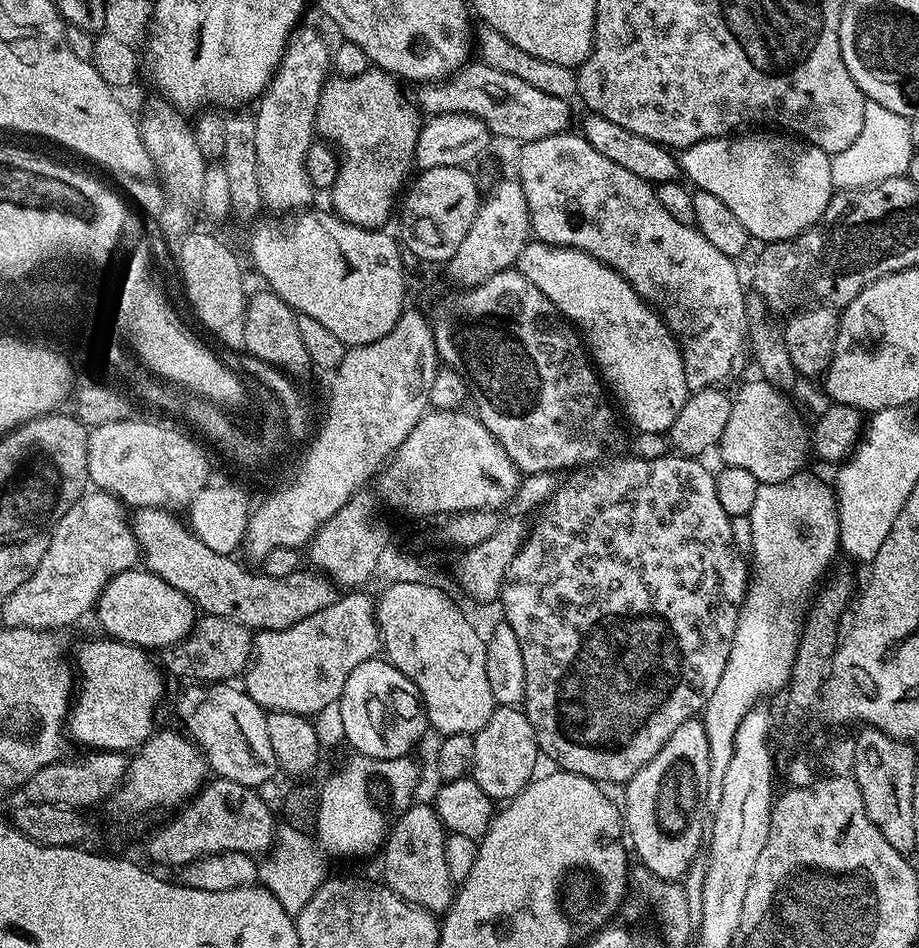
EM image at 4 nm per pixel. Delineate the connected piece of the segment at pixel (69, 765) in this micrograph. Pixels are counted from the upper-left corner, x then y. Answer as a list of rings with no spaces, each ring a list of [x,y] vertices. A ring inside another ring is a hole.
[[[92,750],[81,760],[61,758],[50,766],[42,766],[38,774],[31,776],[22,789],[23,799],[33,804],[57,804],[63,808],[88,810],[91,804],[113,795],[124,783],[124,775],[128,773],[129,757],[122,752],[105,752]]]

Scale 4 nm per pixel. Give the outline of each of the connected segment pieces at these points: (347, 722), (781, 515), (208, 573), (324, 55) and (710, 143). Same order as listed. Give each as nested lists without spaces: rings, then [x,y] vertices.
[[[384,658],[367,660],[353,670],[350,678],[346,678],[339,708],[340,728],[349,746],[356,751],[353,753],[370,760],[393,760],[409,755],[424,731],[427,733],[430,728],[414,682]]]
[[[804,475],[791,476],[782,484],[760,485],[754,510],[748,516],[753,531],[750,560],[753,560],[754,575],[744,595],[744,605],[740,607],[726,670],[722,670],[722,678],[718,678],[718,686],[702,713],[706,742],[710,742],[710,782],[704,799],[708,810],[714,810],[722,798],[722,778],[730,766],[730,758],[734,758],[734,738],[742,718],[763,701],[760,700],[763,696],[779,688],[781,691],[787,685],[800,637],[802,609],[829,571],[828,563],[836,552],[838,556],[836,493],[822,481]]]
[[[142,508],[131,517],[132,532],[140,547],[142,564],[147,571],[153,572],[162,578],[174,590],[191,598],[201,613],[209,616],[221,616],[227,620],[238,622],[249,630],[286,630],[294,626],[294,622],[302,622],[302,618],[310,618],[310,614],[318,614],[326,606],[330,606],[338,599],[337,585],[333,584],[327,576],[315,571],[297,570],[288,576],[266,576],[247,572],[232,556],[218,554],[218,550],[210,550],[206,542],[193,536],[186,527],[183,519],[175,520],[165,508]]]
[[[297,27],[289,36],[280,65],[255,105],[254,146],[258,150],[260,203],[272,214],[292,214],[307,209],[314,195],[306,174],[306,150],[314,143],[318,98],[324,83],[330,79],[332,54],[330,44],[314,29],[304,27]]]
[[[744,134],[710,138],[683,149],[678,156],[681,173],[685,177],[688,175],[696,188],[722,198],[722,202],[726,202],[726,206],[730,206],[730,211],[738,217],[738,222],[746,226],[749,237],[756,239],[757,236],[758,239],[764,240],[760,242],[791,240],[811,228],[820,219],[834,195],[830,178],[832,157],[827,152],[818,150],[818,146],[808,143],[807,140],[793,138],[788,134],[740,135]]]

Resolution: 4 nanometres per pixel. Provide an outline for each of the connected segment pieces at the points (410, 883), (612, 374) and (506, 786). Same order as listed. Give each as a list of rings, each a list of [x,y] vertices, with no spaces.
[[[419,802],[403,809],[400,817],[389,827],[382,845],[384,852],[383,883],[409,904],[417,904],[433,914],[443,914],[452,907],[454,885],[450,870],[446,867],[446,829],[436,813],[435,807]]]
[[[529,242],[524,245],[522,254],[518,254],[514,265],[520,272],[557,308],[565,320],[571,322],[586,345],[587,355],[594,365],[599,379],[606,385],[607,391],[614,397],[615,403],[624,407],[628,420],[641,432],[667,433],[668,427],[678,418],[678,410],[688,401],[684,359],[680,345],[672,332],[664,325],[660,313],[644,300],[610,266],[598,258],[578,251],[577,248],[557,248],[555,244]]]
[[[497,706],[490,714],[490,722],[486,722],[486,726],[475,733],[470,776],[493,801],[507,802],[533,780],[537,771],[536,756],[536,735],[527,714],[516,706]]]

